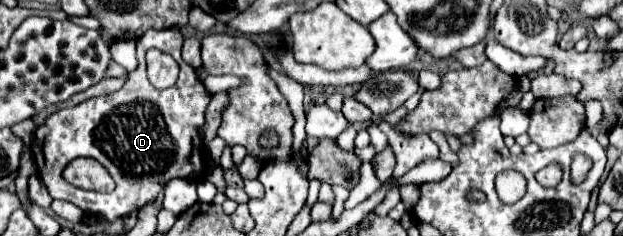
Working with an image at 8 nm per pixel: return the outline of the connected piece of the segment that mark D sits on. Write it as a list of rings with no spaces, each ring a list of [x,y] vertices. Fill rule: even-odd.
[[[147,30],[137,40],[137,62],[139,66],[127,74],[121,90],[109,96],[97,96],[85,100],[73,108],[63,108],[47,116],[43,126],[35,130],[33,158],[37,172],[47,186],[49,194],[59,200],[77,204],[83,212],[101,216],[105,220],[123,218],[145,204],[153,202],[163,182],[173,178],[199,178],[203,164],[203,142],[199,128],[205,122],[205,108],[209,104],[209,92],[189,64],[181,58],[183,36],[179,30]],[[157,48],[171,54],[181,72],[171,88],[157,90],[147,80],[145,52]],[[77,156],[91,156],[99,160],[115,180],[111,194],[87,192],[71,186],[63,178],[65,166]]]

